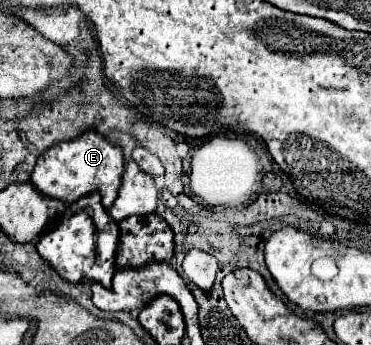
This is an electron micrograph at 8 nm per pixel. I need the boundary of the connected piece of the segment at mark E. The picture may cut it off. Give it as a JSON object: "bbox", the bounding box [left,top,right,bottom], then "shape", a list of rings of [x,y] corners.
{"bbox":[31,133,125,209],"shape":[[[85,133],[83,137],[77,137],[75,141],[69,141],[69,143],[65,141],[45,151],[35,165],[31,183],[41,195],[59,199],[63,203],[75,203],[77,199],[97,191],[101,195],[103,207],[109,209],[111,203],[117,199],[123,169],[125,169],[125,163],[123,163],[123,153],[119,147],[113,147],[99,133]]]}

